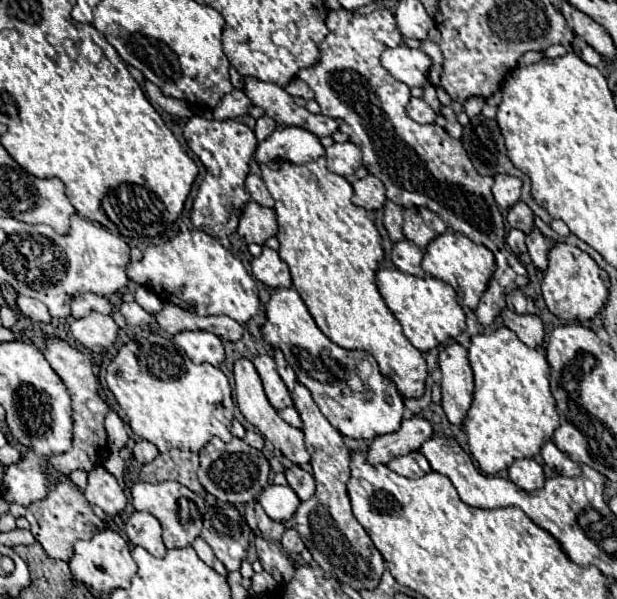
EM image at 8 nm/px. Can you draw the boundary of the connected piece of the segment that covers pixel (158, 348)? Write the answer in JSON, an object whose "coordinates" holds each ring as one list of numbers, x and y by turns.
{"coordinates":[[149,335,145,339,125,343,117,351,115,359,109,363,105,381,111,393,115,395,119,407,125,411,131,431,137,437,157,445,161,453,169,449,189,449,193,453,199,453,215,435,223,441,229,441,233,437,229,429,233,421,235,403,231,399,229,379,219,367,213,367,209,363,195,365,171,339,165,339,161,335]]}

